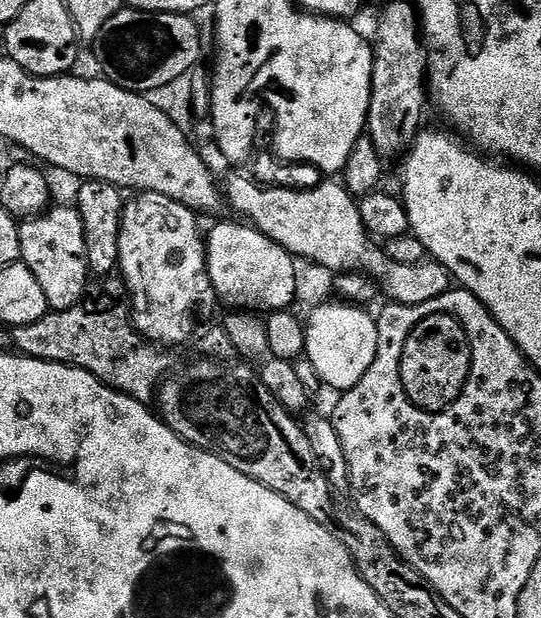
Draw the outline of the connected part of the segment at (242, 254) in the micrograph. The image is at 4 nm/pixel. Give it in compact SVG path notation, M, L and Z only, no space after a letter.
M220 223L207 232L206 272L214 286L215 296L227 303L227 308L255 313L269 313L287 310L295 302L296 280L293 261L295 256L289 255L284 248L276 245L267 235L258 231L252 225L238 223Z

